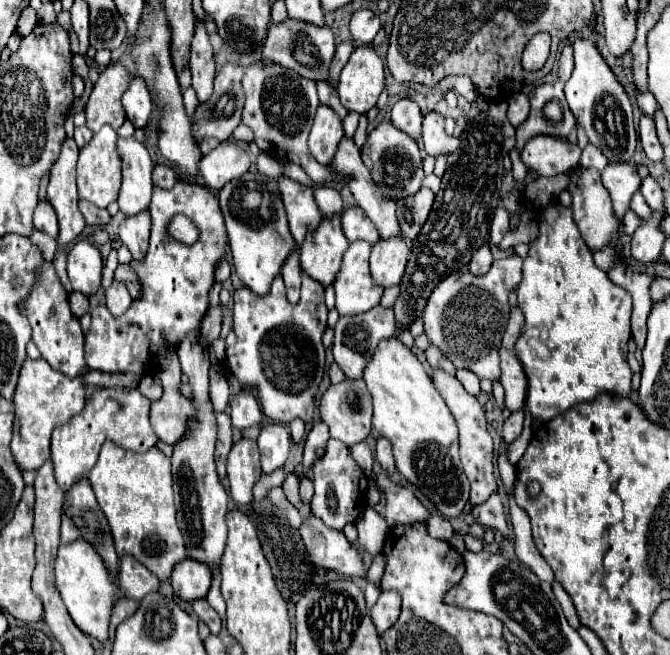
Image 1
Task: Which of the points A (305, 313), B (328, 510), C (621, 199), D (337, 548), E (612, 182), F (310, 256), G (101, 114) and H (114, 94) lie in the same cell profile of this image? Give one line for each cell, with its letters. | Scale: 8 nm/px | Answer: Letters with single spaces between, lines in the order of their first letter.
A
B
C E
D
F
G H

